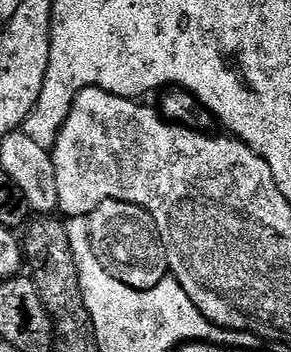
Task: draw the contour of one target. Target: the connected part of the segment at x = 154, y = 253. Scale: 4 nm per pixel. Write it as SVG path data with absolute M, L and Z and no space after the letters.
M105 200L96 205L94 212L87 218L87 223L95 255L117 280L129 284L129 288L148 290L168 277L167 247L148 210L128 202Z

